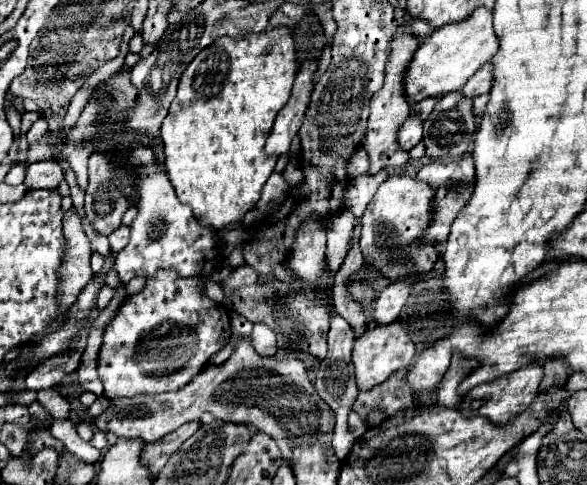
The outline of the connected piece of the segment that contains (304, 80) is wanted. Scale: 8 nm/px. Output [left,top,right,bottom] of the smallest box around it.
[266,61,316,157]

